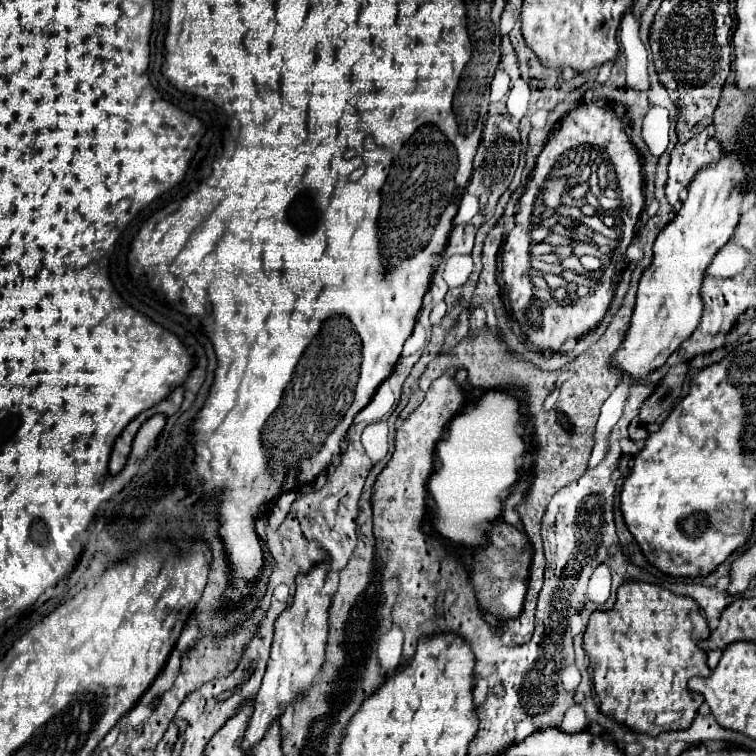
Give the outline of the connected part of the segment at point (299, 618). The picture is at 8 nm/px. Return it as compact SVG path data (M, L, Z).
M324 559L322 563L310 567L310 571L296 575L294 601L278 615L278 621L274 623L276 627L274 627L272 651L270 651L262 687L256 695L254 713L250 717L250 725L242 741L244 749L250 749L254 743L258 743L264 737L270 721L280 717L286 711L286 707L302 691L310 687L312 679L316 677L316 673L324 663L324 647L328 637L328 609L330 609L332 597L328 593L322 593L322 587L328 581L328 573L330 573L330 559Z

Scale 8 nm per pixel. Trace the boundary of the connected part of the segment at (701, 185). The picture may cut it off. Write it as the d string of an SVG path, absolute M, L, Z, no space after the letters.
M724 151L714 165L702 167L688 187L688 197L682 203L676 217L658 233L654 241L654 257L650 267L642 273L636 297L636 309L630 329L618 353L614 365L620 371L630 373L632 379L642 379L650 371L662 367L666 359L680 347L680 343L692 335L700 323L704 299L700 295L706 269L714 255L730 241L740 221L740 207L746 195L746 171L748 155L742 151Z

